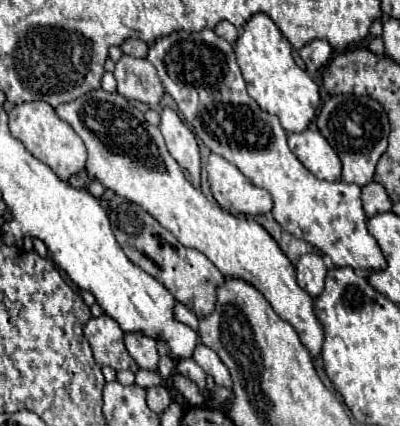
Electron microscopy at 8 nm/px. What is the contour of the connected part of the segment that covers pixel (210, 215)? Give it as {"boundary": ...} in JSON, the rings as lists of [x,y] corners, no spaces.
{"boundary":[[[96,89],[70,103],[58,105],[56,115],[84,141],[88,149],[86,171],[92,179],[98,179],[106,189],[146,209],[162,227],[172,231],[184,247],[198,249],[224,275],[254,285],[270,301],[274,311],[296,329],[312,357],[320,355],[324,333],[314,315],[314,299],[298,287],[296,269],[278,243],[256,221],[244,215],[232,215],[216,201],[208,201],[204,193],[184,177],[166,149],[160,129],[146,123],[142,111],[132,107],[130,101],[118,93]]]}

